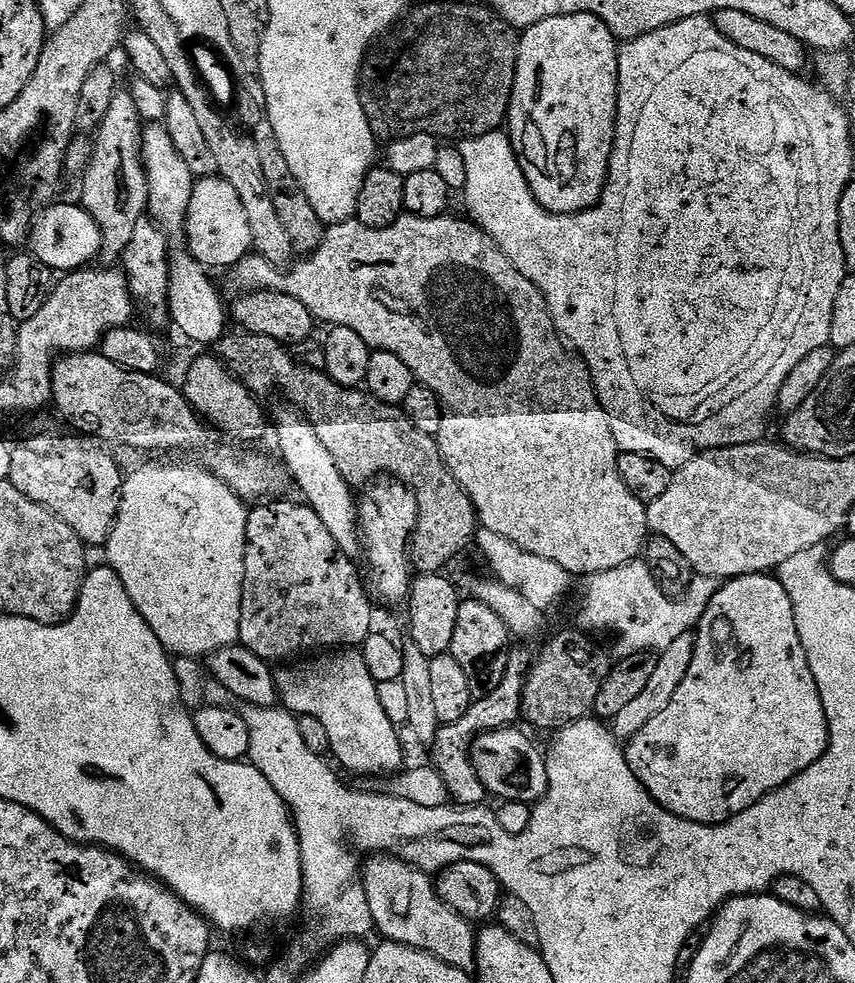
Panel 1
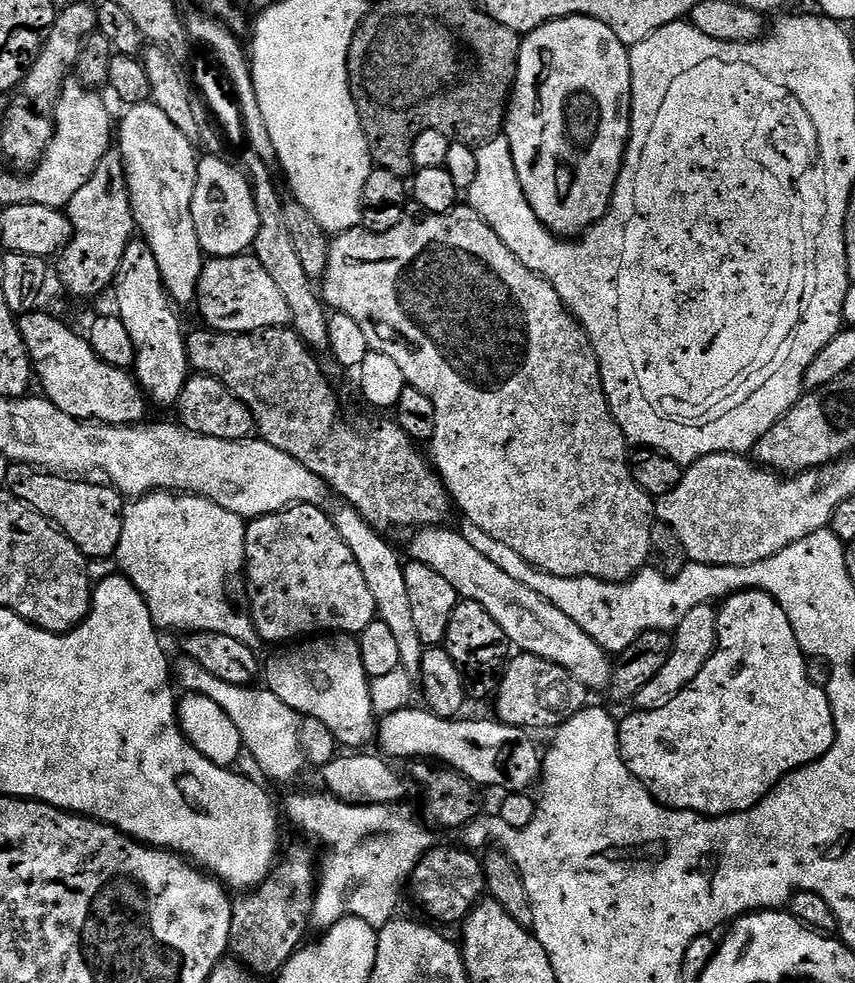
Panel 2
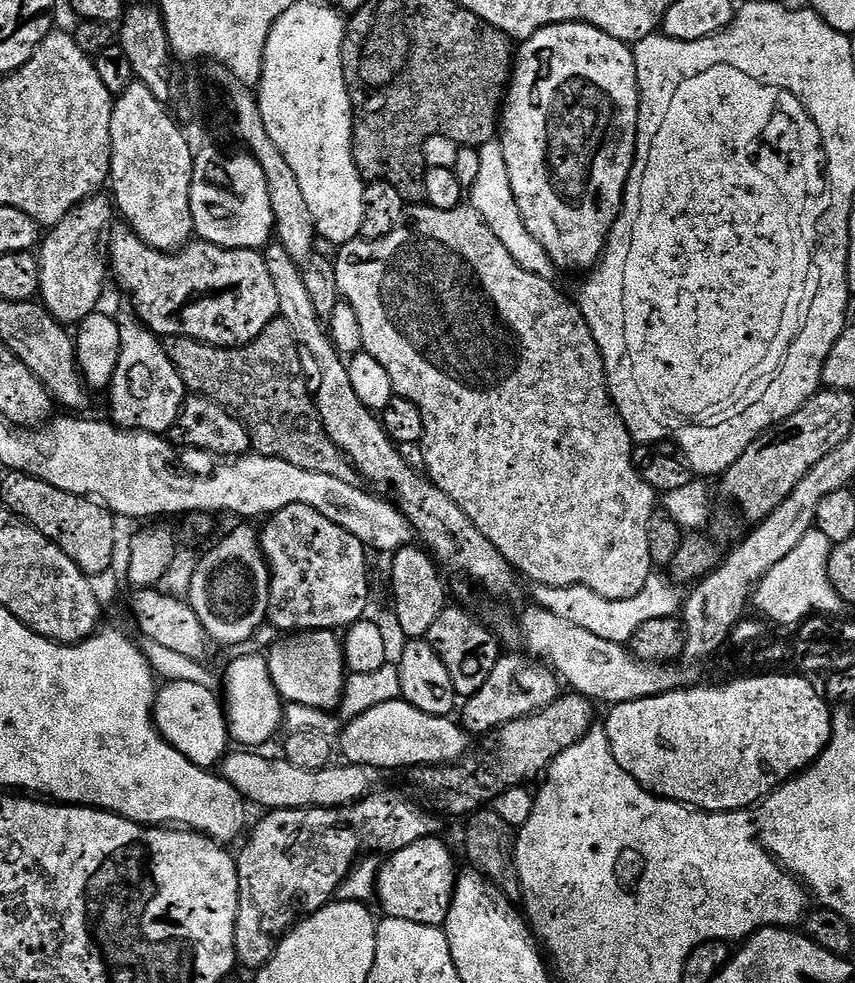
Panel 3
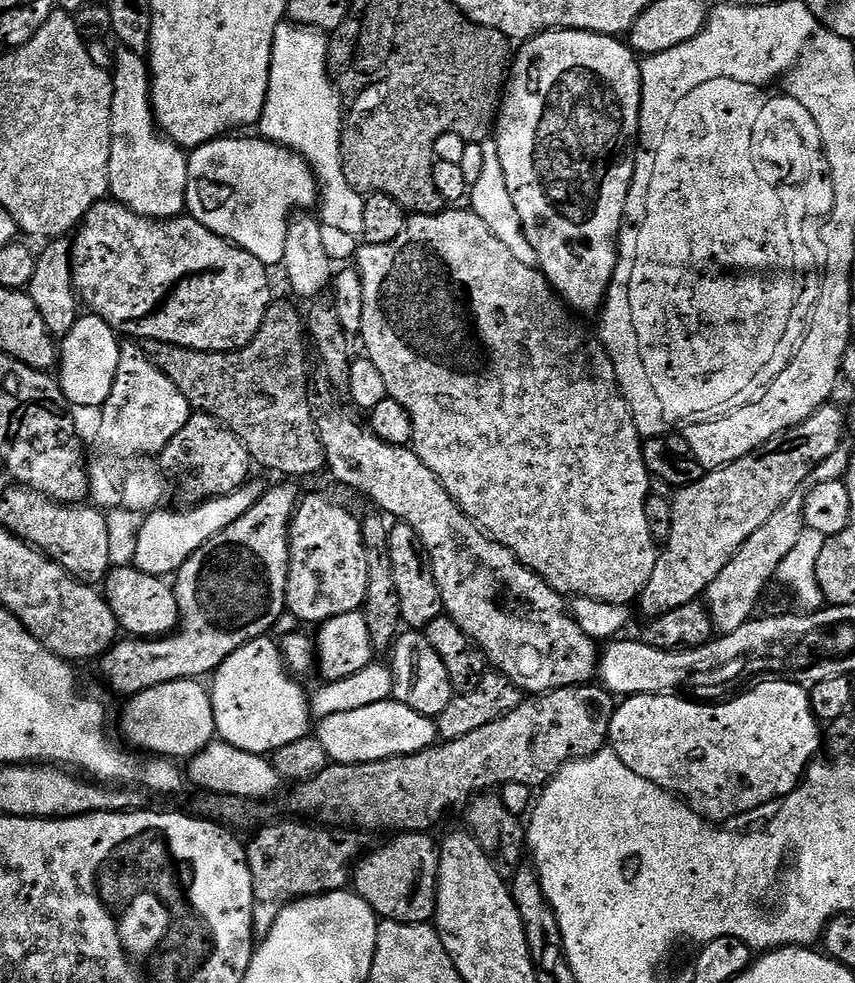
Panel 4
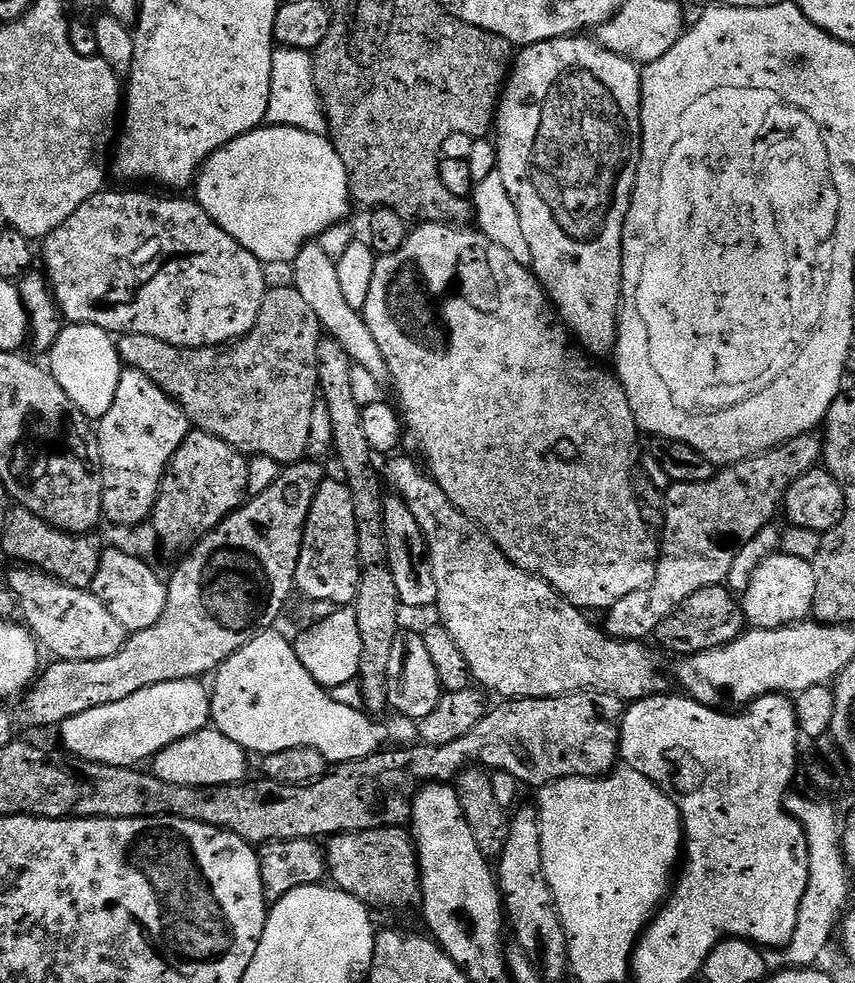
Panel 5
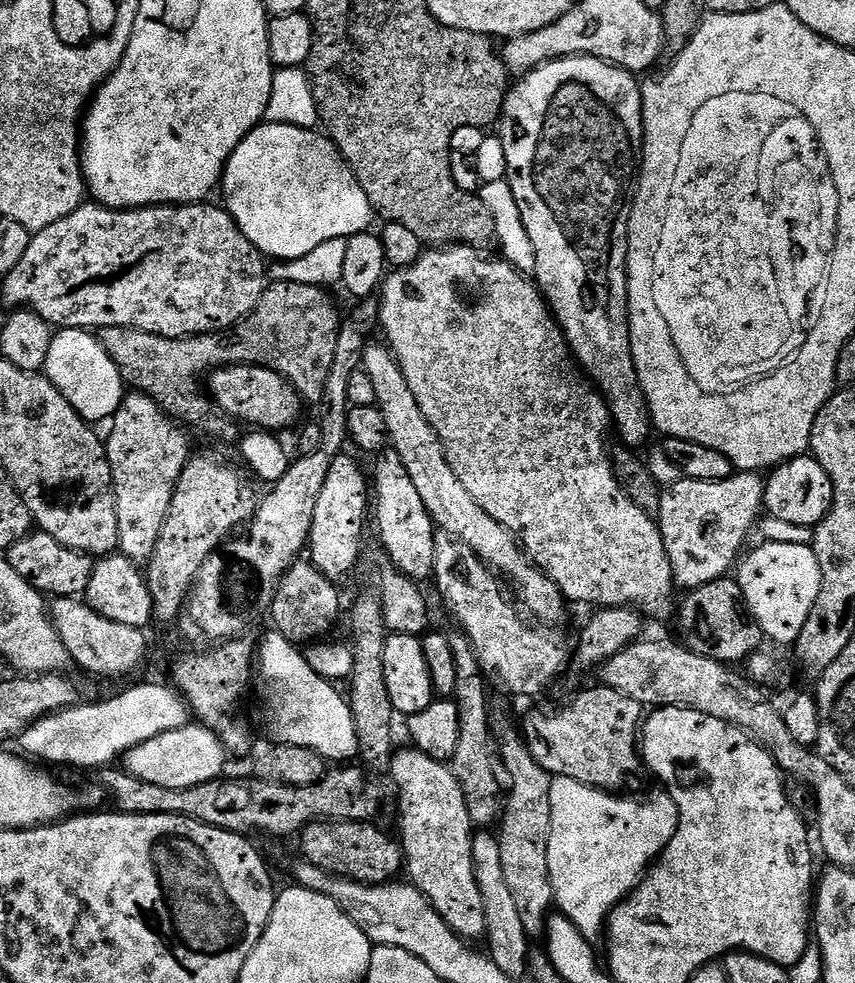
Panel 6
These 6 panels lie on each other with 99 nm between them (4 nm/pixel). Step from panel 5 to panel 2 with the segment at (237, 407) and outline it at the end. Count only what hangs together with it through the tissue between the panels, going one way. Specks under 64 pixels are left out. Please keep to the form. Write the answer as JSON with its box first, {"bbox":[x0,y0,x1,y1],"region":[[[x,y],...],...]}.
{"bbox":[184,327,454,530],"region":[[[291,327],[264,328],[261,332],[245,332],[242,336],[203,331],[189,331],[184,341],[189,369],[222,382],[222,386],[226,386],[226,390],[230,390],[230,394],[237,396],[250,410],[259,439],[274,446],[274,450],[282,450],[282,454],[290,454],[290,458],[302,462],[302,466],[323,480],[331,491],[333,488],[347,507],[358,510],[365,522],[377,530],[384,530],[387,524],[422,529],[449,523],[448,515],[454,512],[452,497],[425,453],[423,456],[416,449],[419,448],[417,441],[410,439],[406,430],[399,428],[392,418],[377,426],[376,436],[344,420],[340,404],[336,401],[336,392],[316,361],[319,359]]]}

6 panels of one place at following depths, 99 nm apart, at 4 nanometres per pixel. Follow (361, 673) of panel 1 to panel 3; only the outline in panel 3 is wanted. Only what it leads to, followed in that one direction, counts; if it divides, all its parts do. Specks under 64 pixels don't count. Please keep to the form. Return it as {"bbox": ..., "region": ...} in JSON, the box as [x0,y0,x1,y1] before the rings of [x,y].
{"bbox":[266,629,346,710],"region":[[[333,629],[281,635],[267,649],[266,659],[270,678],[280,692],[281,701],[325,710],[335,709],[339,705],[346,681],[344,640]]]}

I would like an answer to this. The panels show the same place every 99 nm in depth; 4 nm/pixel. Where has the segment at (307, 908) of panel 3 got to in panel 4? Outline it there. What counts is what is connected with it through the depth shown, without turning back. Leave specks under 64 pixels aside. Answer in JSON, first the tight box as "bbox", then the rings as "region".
{"bbox":[246,818,366,938],"region":[[[304,818],[287,819],[262,829],[246,844],[250,874],[254,878],[252,930],[260,938],[268,935],[287,904],[304,900],[307,896],[345,891],[353,879],[354,865],[366,852],[365,837],[359,831],[343,826],[325,826]]]}

